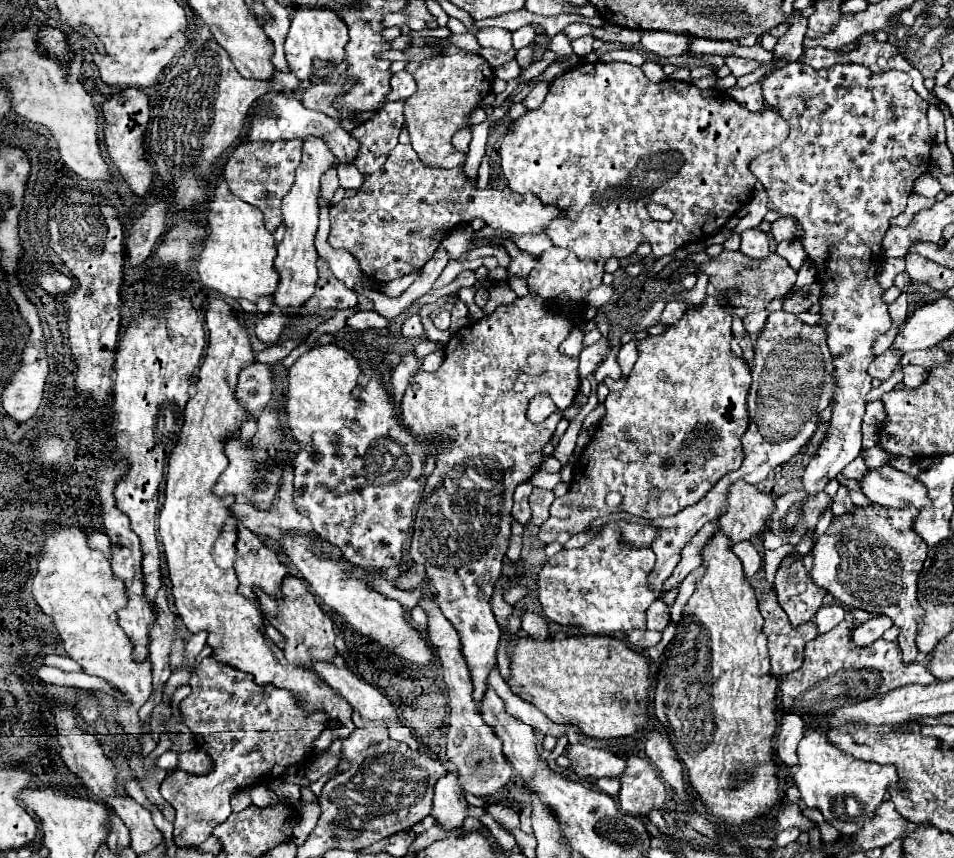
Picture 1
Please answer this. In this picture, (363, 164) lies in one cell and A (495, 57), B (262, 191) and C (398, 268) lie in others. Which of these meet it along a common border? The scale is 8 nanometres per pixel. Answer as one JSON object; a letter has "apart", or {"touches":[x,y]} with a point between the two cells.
{"A":"apart","B":"apart","C":{"touches":[383,164]}}

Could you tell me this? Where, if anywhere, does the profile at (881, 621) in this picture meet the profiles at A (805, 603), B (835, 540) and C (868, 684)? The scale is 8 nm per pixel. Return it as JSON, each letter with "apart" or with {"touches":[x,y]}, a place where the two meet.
{"A":"apart","B":{"touches":[885,614]},"C":{"touches":[860,645]}}

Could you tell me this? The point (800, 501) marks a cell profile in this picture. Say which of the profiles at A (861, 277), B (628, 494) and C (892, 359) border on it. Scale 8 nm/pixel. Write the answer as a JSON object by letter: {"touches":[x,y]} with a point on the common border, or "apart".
{"A":{"touches":[808,493]},"B":"apart","C":"apart"}

